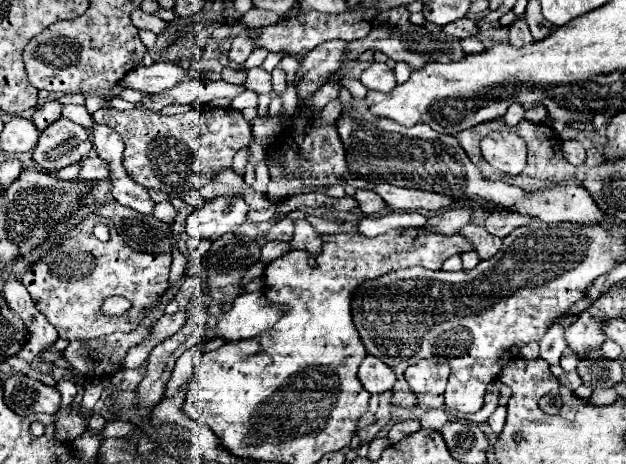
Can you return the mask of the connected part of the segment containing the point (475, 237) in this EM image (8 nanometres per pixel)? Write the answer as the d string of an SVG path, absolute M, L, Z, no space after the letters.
M466 224L462 228L464 238L472 244L472 250L480 256L480 260L486 260L486 258L492 258L492 254L496 254L502 246L502 240L500 238L494 238L490 236L482 226L476 226L476 224Z

